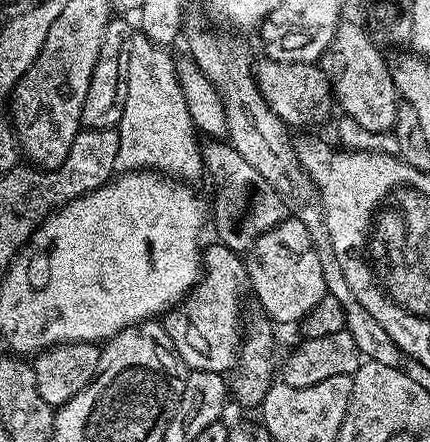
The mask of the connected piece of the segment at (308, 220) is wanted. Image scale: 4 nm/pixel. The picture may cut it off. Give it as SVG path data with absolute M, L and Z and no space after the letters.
M208 36L204 40L194 41L189 54L222 98L227 141L279 193L287 213L299 220L307 229L312 246L316 249L316 256L319 257L320 268L323 269L326 292L335 296L342 305L345 312L345 329L352 336L352 340L356 340L356 348L362 353L363 359L376 364L398 366L404 356L392 340L392 336L388 336L388 332L384 332L384 328L376 324L376 319L365 311L363 305L352 294L352 288L349 287L348 280L340 269L336 252L333 251L332 238L328 233L328 224L324 216L322 194L299 162L296 142L290 136L289 125L271 110L259 90L250 69L254 57L252 58L249 44L244 38L238 39L242 40L218 40Z

